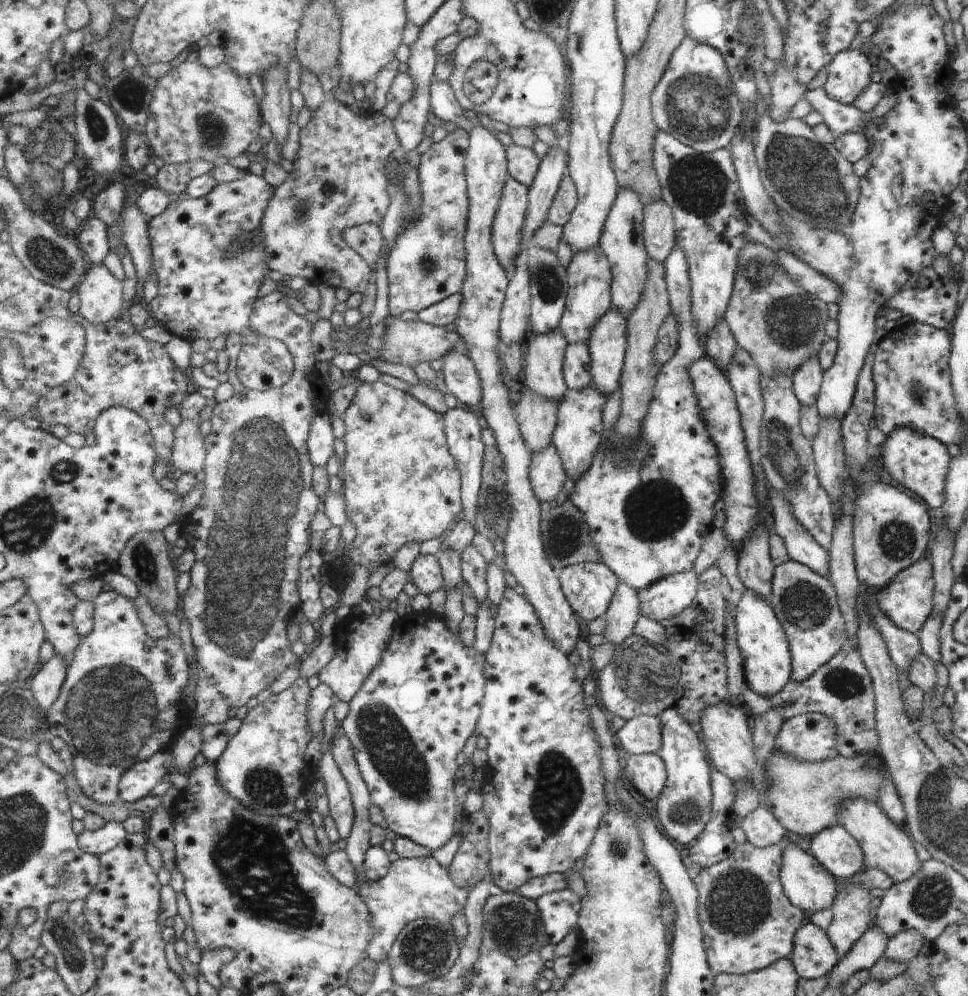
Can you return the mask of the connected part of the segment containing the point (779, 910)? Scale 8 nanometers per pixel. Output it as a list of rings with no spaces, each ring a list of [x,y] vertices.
[[[746,842],[737,844],[733,854],[695,872],[698,900],[702,900],[702,927],[706,928],[708,964],[717,974],[744,975],[763,970],[781,959],[791,959],[796,932],[805,923],[805,912],[793,906],[784,895],[779,873],[782,865],[782,849],[777,845],[756,847]]]

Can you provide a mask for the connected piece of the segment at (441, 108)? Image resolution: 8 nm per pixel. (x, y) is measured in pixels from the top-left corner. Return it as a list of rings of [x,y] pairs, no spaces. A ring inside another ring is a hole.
[[[435,78],[431,85],[431,102],[435,115],[444,121],[455,122],[458,130],[471,132],[475,128],[475,124],[466,118],[466,110],[458,101],[457,93],[449,80],[442,82]]]

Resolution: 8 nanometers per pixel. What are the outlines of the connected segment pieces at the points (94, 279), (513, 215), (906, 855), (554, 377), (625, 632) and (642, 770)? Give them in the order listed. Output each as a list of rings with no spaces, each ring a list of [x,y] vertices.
[[[90,262],[89,272],[78,289],[80,313],[94,325],[108,325],[127,318],[124,282],[105,264]]]
[[[510,175],[493,225],[497,256],[508,274],[516,272],[516,268],[524,261],[520,254],[529,203],[529,187]]]
[[[853,799],[852,801],[843,803],[838,812],[838,819],[838,825],[842,826],[861,845],[863,854],[865,855],[865,865],[884,872],[893,884],[902,883],[913,878],[922,869],[923,862],[920,862],[918,859],[913,842],[910,842],[910,838],[900,828],[896,827],[894,823],[888,820],[879,810],[878,806],[865,802],[863,799]]]
[[[558,331],[546,335],[533,334],[526,345],[526,368],[523,380],[527,387],[543,398],[562,402],[571,390],[565,376],[565,361],[571,344],[566,336]]]
[[[620,581],[614,602],[605,618],[609,621],[609,632],[606,637],[614,646],[622,646],[634,635],[638,620],[642,618],[642,602],[640,591]]]
[[[657,753],[629,756],[626,775],[648,800],[659,800],[666,791],[669,773],[666,762]]]

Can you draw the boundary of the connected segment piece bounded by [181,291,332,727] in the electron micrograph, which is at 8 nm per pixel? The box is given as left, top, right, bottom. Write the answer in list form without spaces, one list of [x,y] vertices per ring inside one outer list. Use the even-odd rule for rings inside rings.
[[[274,291],[270,295],[260,298],[257,303],[257,308],[253,313],[253,328],[258,333],[285,341],[289,345],[290,351],[294,354],[297,362],[297,370],[294,374],[293,380],[290,380],[288,385],[282,387],[275,387],[274,389],[261,392],[248,388],[242,382],[239,373],[239,357],[241,356],[241,350],[243,349],[243,341],[239,335],[231,335],[230,342],[228,342],[228,348],[226,352],[230,354],[230,372],[229,383],[234,387],[234,396],[226,401],[214,403],[212,422],[213,430],[211,434],[206,438],[208,457],[206,464],[206,478],[205,488],[207,490],[203,504],[186,520],[182,521],[182,536],[188,541],[187,549],[191,549],[197,555],[197,562],[194,569],[191,571],[192,582],[190,588],[186,594],[182,597],[182,615],[186,616],[190,622],[191,632],[193,634],[193,643],[195,644],[196,652],[200,656],[202,679],[201,686],[198,688],[197,702],[199,703],[198,709],[193,713],[195,719],[193,722],[198,727],[206,727],[207,725],[220,725],[225,724],[233,717],[237,716],[237,711],[244,706],[248,706],[248,702],[256,696],[260,696],[260,692],[264,692],[266,689],[270,689],[272,684],[282,676],[282,673],[286,672],[288,668],[292,666],[298,666],[301,658],[293,650],[293,643],[288,638],[288,627],[291,626],[293,615],[296,611],[302,610],[301,600],[301,575],[302,575],[302,562],[303,559],[311,552],[312,536],[314,536],[314,530],[312,530],[312,522],[320,510],[321,498],[314,491],[315,486],[315,471],[316,466],[312,463],[309,441],[313,423],[318,413],[322,413],[325,405],[329,405],[332,399],[332,390],[328,388],[326,380],[324,380],[324,372],[319,367],[319,361],[316,354],[316,346],[313,342],[313,335],[315,330],[315,324],[312,324],[308,318],[296,314],[292,310],[292,306],[288,304],[288,295],[285,291]]]

